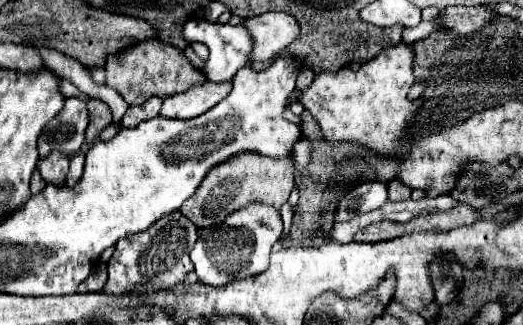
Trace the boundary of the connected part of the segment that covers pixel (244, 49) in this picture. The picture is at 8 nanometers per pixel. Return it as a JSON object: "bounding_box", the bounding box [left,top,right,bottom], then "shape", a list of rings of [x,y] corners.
{"bounding_box":[184,21,252,83],"shape":[[[188,21],[184,23],[184,39],[188,39],[188,43],[204,43],[210,49],[210,59],[206,63],[206,79],[214,81],[214,83],[222,83],[222,81],[230,81],[234,77],[234,73],[248,65],[248,55],[252,51],[252,37],[248,35],[248,31],[244,31],[244,27],[240,25],[220,25],[220,23],[210,23],[210,21]]]}

